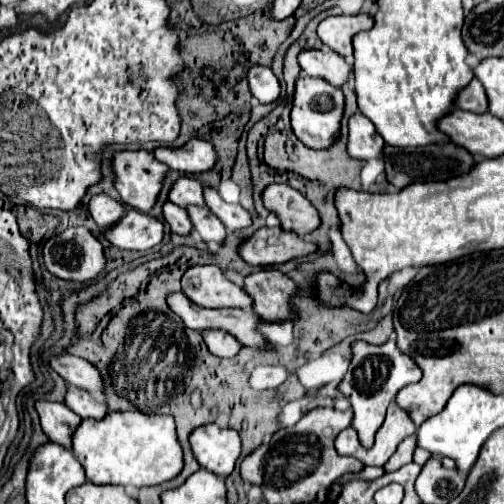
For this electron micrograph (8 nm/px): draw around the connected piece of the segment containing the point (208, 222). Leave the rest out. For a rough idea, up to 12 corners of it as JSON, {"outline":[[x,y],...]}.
{"outline":[[186,206],[204,242],[222,244],[224,224],[206,206]]}

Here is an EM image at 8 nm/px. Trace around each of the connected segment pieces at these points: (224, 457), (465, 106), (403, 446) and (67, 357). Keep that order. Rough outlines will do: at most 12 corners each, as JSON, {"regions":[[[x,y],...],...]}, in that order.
{"regions":[[[192,430],[196,462],[226,478],[240,456],[236,430]],[[472,78],[454,102],[460,110],[488,110],[484,86]],[[416,434],[399,444],[396,454],[384,464],[392,472],[412,462]],[[72,354],[50,358],[68,384],[100,394],[102,376],[84,358]]]}

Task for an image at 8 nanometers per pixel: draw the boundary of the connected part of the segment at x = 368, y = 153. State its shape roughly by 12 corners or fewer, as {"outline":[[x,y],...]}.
{"outline":[[366,116],[348,118],[348,154],[382,156],[384,140]]}

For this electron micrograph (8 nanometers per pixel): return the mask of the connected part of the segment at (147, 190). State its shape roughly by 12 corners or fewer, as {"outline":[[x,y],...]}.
{"outline":[[118,150],[114,188],[148,212],[168,168],[146,150]]}

